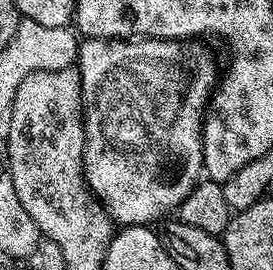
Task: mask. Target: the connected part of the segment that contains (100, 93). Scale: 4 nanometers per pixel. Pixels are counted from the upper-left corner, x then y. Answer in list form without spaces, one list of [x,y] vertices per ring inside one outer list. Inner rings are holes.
[[[132,38],[130,40],[89,40],[84,39],[79,46],[79,59],[77,61],[77,67],[79,69],[79,77],[81,78],[81,94],[83,95],[83,137],[85,143],[83,145],[83,177],[87,179],[87,187],[94,199],[98,201],[104,211],[107,212],[107,215],[111,217],[112,221],[119,226],[130,226],[133,224],[142,224],[144,226],[150,225],[151,220],[162,221],[164,217],[168,214],[174,213],[178,209],[179,203],[183,200],[183,197],[187,196],[192,188],[195,187],[197,181],[200,179],[201,173],[203,172],[203,150],[201,147],[201,133],[203,131],[203,118],[209,107],[209,97],[216,87],[217,84],[217,72],[215,76],[215,60],[202,48],[202,43],[196,42],[194,39],[188,38],[185,40],[153,40],[150,38]],[[167,152],[171,156],[176,156],[177,159],[172,162],[171,169],[167,172],[167,184],[155,184],[155,176],[159,176],[163,172],[162,164],[163,159],[166,158]]]

